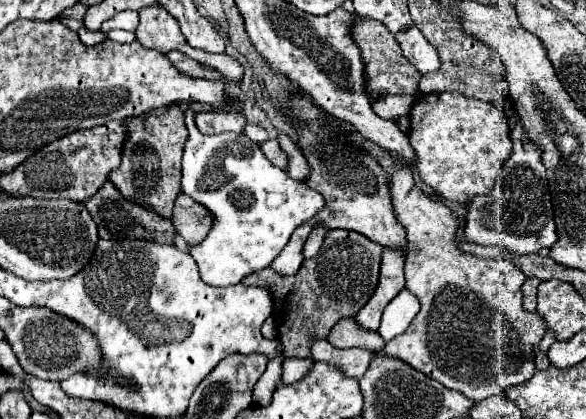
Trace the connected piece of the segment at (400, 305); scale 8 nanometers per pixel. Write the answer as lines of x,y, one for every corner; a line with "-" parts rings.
402,289
384,309
378,333
388,343
390,339
394,339
396,335
400,335
408,329
408,325
418,315
418,311
420,311
418,299
408,289

